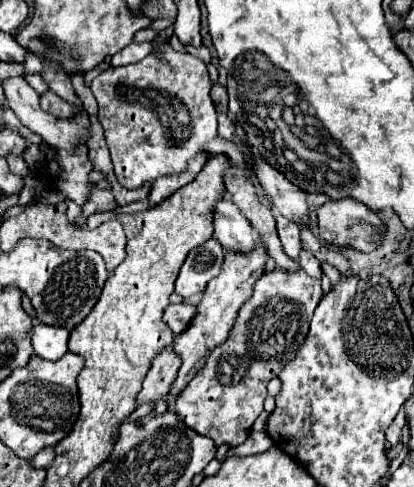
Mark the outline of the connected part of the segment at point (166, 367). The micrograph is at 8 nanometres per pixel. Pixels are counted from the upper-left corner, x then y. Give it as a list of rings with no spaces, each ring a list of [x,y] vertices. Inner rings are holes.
[[[166,347],[160,355],[156,355],[156,359],[152,361],[152,367],[144,379],[142,391],[138,395],[138,405],[144,403],[156,403],[156,399],[160,399],[162,395],[168,393],[170,385],[174,383],[176,375],[178,375],[178,367],[180,367],[180,357],[176,355],[176,351],[170,347]]]

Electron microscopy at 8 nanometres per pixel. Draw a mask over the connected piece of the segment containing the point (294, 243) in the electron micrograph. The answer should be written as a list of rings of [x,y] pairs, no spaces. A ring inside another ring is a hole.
[[[276,215],[276,227],[278,227],[278,237],[282,241],[282,247],[284,247],[284,253],[290,257],[290,259],[296,259],[302,245],[300,245],[300,229],[298,225],[290,223],[288,219],[284,219],[282,215]]]

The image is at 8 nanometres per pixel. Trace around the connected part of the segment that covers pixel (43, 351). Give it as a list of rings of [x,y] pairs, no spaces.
[[[38,323],[32,329],[32,347],[38,357],[56,361],[68,351],[68,329],[60,325]]]

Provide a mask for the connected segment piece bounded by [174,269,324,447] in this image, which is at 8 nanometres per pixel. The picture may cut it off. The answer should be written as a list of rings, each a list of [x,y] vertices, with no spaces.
[[[302,269],[266,271],[256,281],[254,295],[240,309],[228,339],[208,355],[206,365],[178,393],[174,401],[176,415],[200,435],[210,437],[216,447],[224,443],[228,447],[238,447],[244,443],[250,435],[252,423],[262,413],[266,383],[304,341],[312,311],[322,295],[320,279],[310,277]]]

